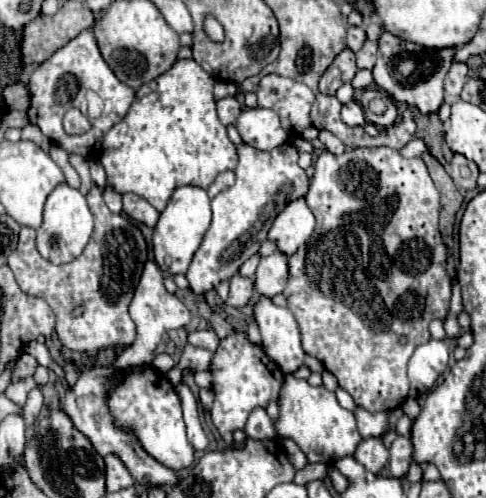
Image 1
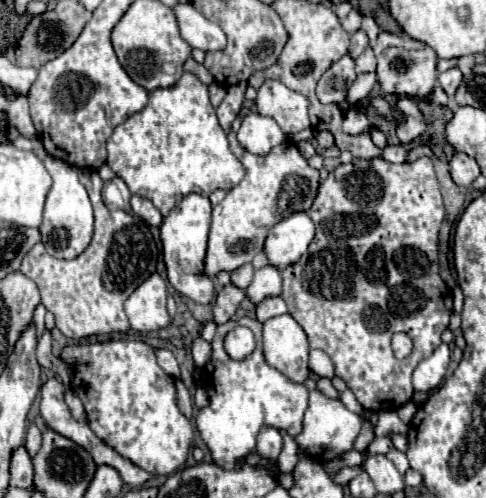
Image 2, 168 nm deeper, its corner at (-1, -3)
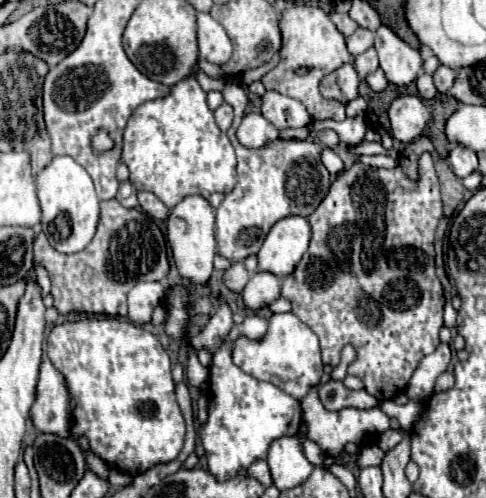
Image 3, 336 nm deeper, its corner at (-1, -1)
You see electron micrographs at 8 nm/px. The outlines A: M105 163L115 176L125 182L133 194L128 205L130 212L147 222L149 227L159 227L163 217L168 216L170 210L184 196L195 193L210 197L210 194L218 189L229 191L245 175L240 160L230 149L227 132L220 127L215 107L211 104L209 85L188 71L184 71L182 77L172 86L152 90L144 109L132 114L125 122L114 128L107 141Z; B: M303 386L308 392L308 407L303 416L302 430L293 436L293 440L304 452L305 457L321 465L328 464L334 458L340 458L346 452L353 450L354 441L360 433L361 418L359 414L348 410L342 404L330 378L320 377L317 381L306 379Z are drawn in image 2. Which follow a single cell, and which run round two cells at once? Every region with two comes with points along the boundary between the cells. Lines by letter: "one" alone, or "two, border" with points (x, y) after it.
A: two, border (133, 195), (146, 197), (163, 216)
B: two, border (316, 381), (316, 386), (324, 394), (332, 398), (338, 398)

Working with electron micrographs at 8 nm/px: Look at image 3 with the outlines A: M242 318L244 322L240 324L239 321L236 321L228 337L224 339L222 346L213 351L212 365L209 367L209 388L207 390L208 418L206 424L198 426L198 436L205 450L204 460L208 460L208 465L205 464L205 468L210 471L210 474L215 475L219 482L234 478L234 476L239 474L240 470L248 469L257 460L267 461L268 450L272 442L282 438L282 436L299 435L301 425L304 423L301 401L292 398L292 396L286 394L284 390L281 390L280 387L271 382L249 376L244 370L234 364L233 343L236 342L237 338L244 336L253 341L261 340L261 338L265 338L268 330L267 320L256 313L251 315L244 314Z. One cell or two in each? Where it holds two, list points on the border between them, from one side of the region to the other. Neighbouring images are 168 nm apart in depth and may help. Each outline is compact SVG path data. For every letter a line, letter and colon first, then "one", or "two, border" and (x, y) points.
A: one

